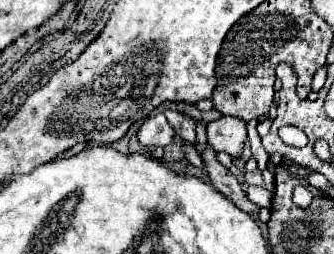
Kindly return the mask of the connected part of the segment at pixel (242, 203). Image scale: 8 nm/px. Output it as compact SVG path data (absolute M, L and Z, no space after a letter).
M207 144L205 148L203 148L203 152L199 154L201 156L201 160L203 160L203 164L205 164L205 176L209 178L209 182L211 182L211 186L217 190L217 192L221 192L221 194L225 194L239 210L243 210L243 212L257 212L259 210L259 206L257 204L253 204L249 198L247 198L247 194L241 190L241 184L237 182L237 178L227 170L227 168L223 168L219 162L217 162L217 158L215 158L215 150Z

